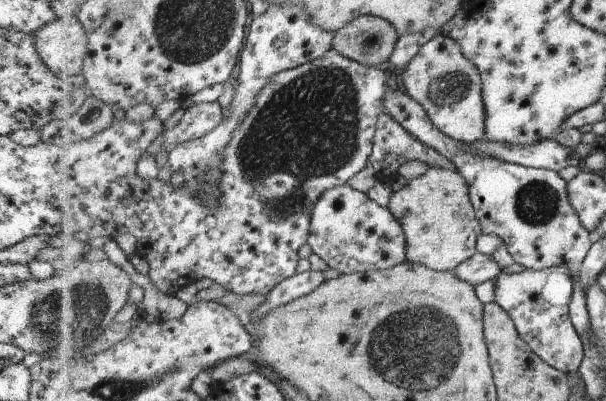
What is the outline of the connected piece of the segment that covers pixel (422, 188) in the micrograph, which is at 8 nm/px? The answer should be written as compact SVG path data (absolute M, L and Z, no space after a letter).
M430 167L421 176L393 193L388 209L404 226L408 260L438 271L454 271L476 254L483 225L472 204L470 186L460 171Z

